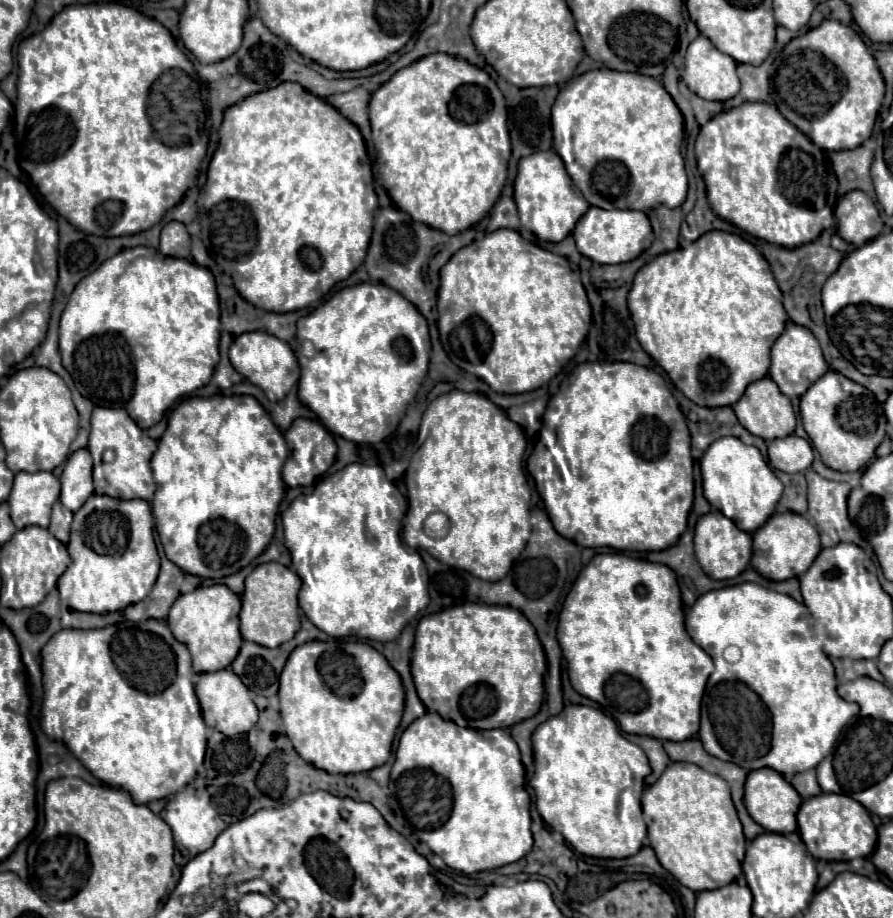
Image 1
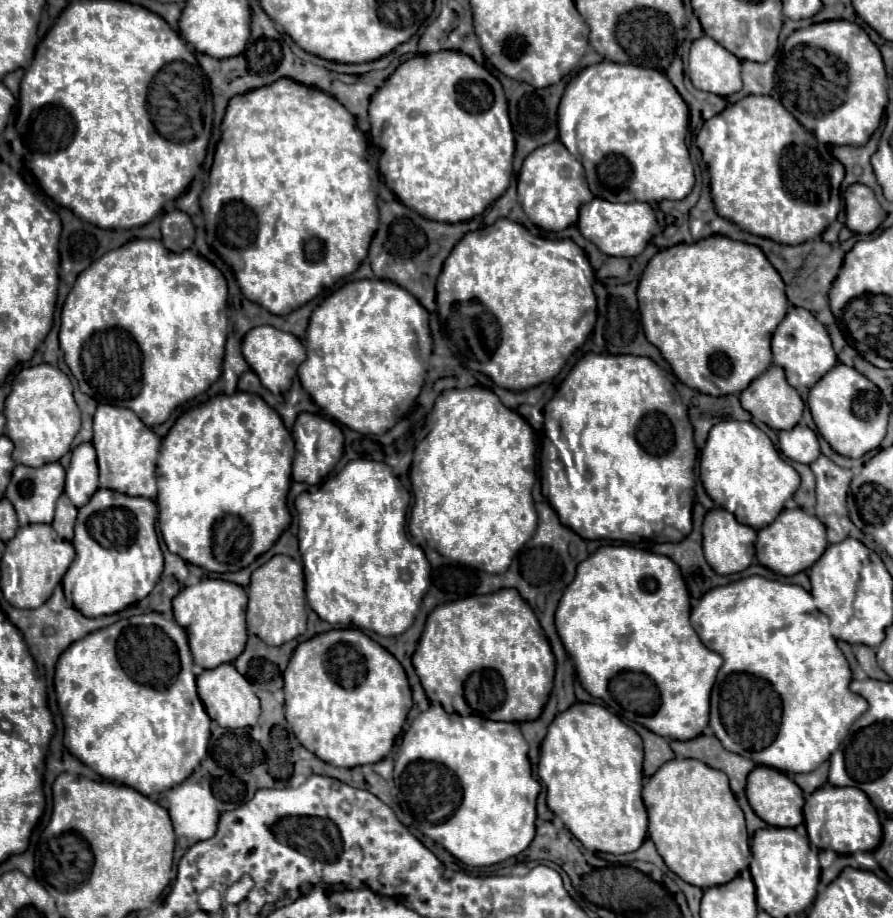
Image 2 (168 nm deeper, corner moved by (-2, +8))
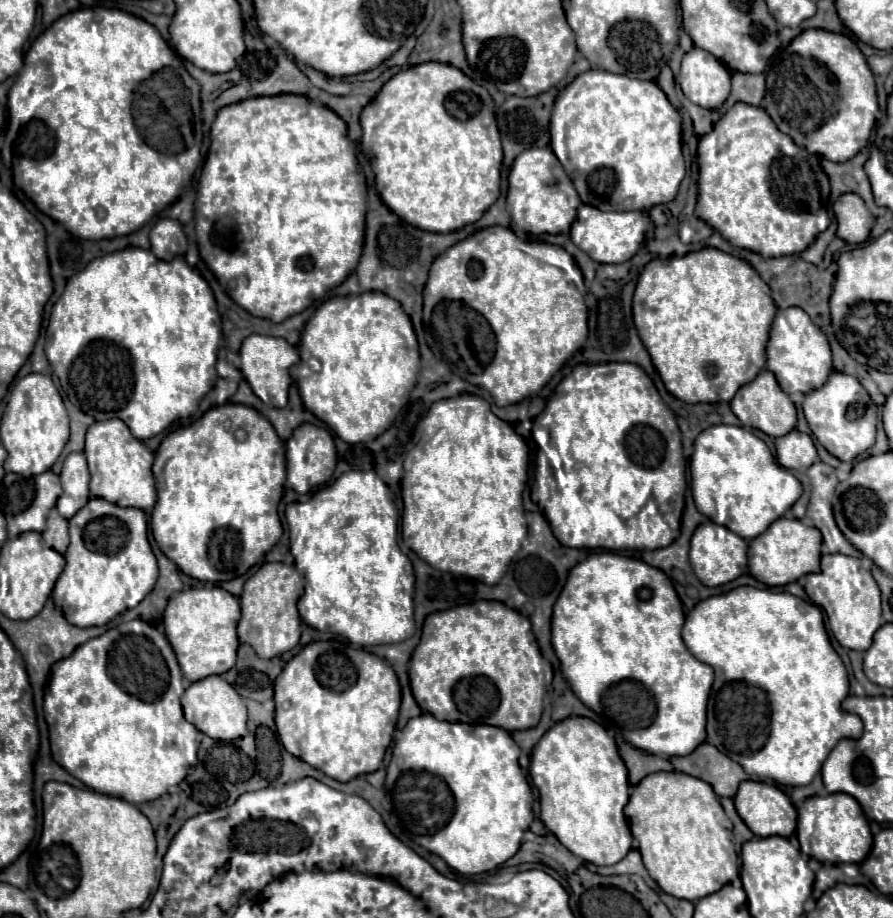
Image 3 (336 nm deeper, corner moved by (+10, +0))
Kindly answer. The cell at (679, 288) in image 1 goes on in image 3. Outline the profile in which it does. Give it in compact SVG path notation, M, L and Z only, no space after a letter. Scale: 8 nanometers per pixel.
M702 248L686 256L650 260L640 272L632 302L632 318L638 336L666 390L688 404L730 402L744 384L756 378L766 364L766 338L774 314L776 304L760 274L742 258L718 248Z

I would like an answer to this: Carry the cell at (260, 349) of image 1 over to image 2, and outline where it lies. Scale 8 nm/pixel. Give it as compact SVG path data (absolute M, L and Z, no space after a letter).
M256 326L256 328L252 328L244 336L242 354L244 354L246 362L250 364L250 368L258 374L258 378L262 380L262 384L272 394L286 392L292 386L292 378L296 376L298 366L306 360L306 348L304 348L304 344L294 334L282 332L282 330L272 328L272 326Z

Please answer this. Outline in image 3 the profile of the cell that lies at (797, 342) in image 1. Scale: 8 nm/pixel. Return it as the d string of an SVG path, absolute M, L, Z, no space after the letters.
M786 308L778 310L770 338L766 344L766 368L774 372L780 388L786 394L802 392L808 394L810 390L816 390L822 386L832 372L832 354L826 336L810 322L810 316L802 308Z

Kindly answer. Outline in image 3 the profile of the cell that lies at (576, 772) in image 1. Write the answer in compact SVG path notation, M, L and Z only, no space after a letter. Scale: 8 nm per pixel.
M568 716L556 722L532 750L530 778L540 794L540 820L574 856L598 866L610 866L630 852L632 832L624 816L630 790L628 770L618 754L614 738L608 736L598 722L584 716Z

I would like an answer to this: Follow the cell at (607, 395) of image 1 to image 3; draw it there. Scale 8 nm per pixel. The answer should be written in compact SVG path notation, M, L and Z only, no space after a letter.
M606 362L598 364L578 364L572 374L563 378L553 395L549 398L544 411L535 418L533 438L538 446L536 458L535 482L531 492L532 500L542 508L548 518L554 536L560 544L570 548L606 549L606 550L656 550L672 544L680 536L680 516L684 508L686 492L686 474L684 474L684 456L680 432L668 422L666 404L662 402L650 376L638 366L628 362Z

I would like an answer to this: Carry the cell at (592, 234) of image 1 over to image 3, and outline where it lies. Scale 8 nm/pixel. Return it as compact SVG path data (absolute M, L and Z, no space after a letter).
M582 204L572 224L570 238L592 260L602 264L620 264L630 260L638 252L647 233L654 234L655 227L648 215L646 211L602 212L594 206Z

